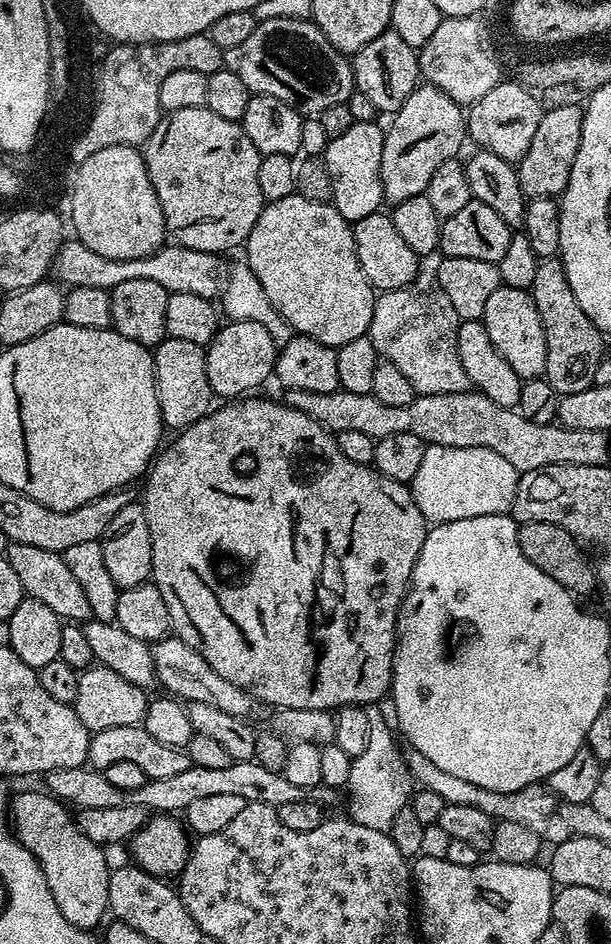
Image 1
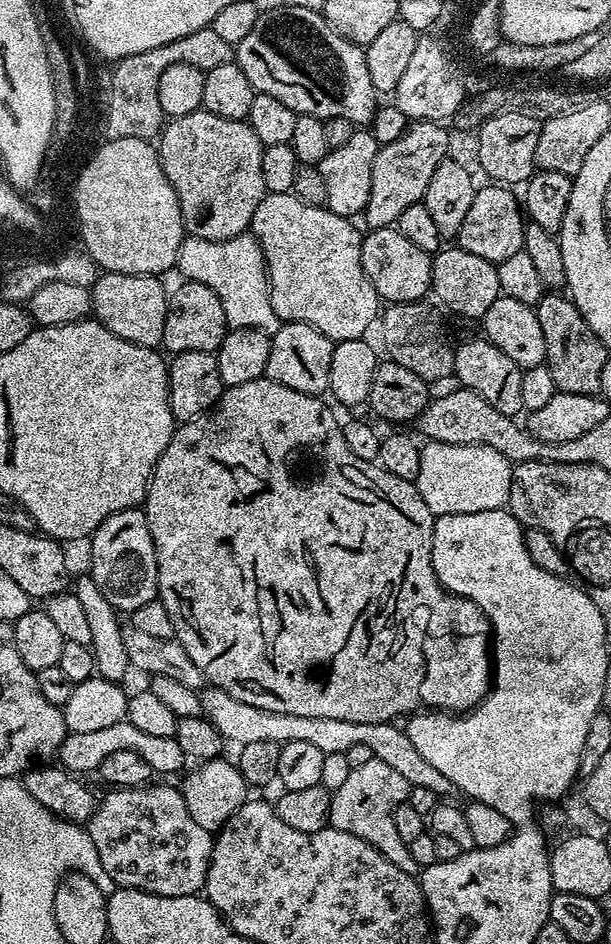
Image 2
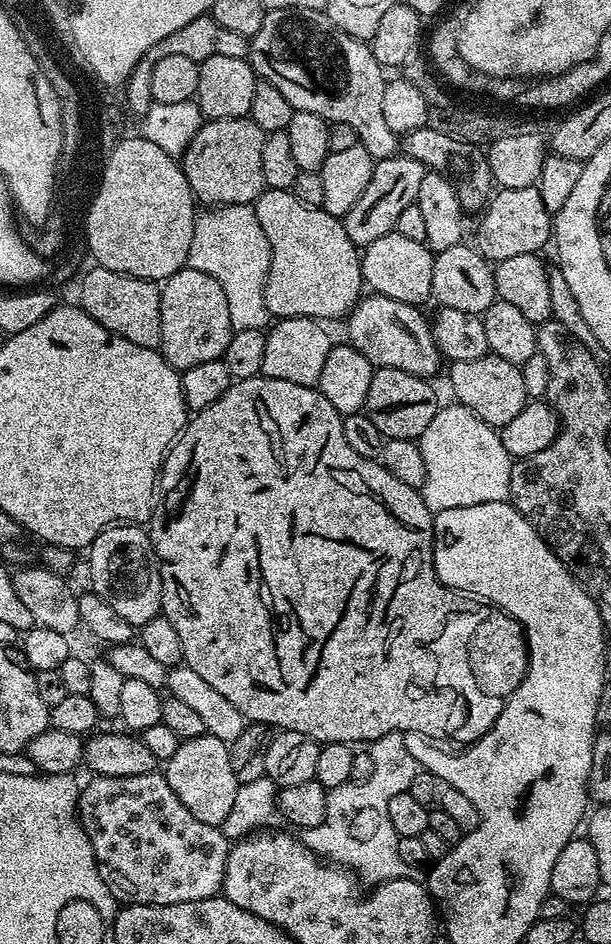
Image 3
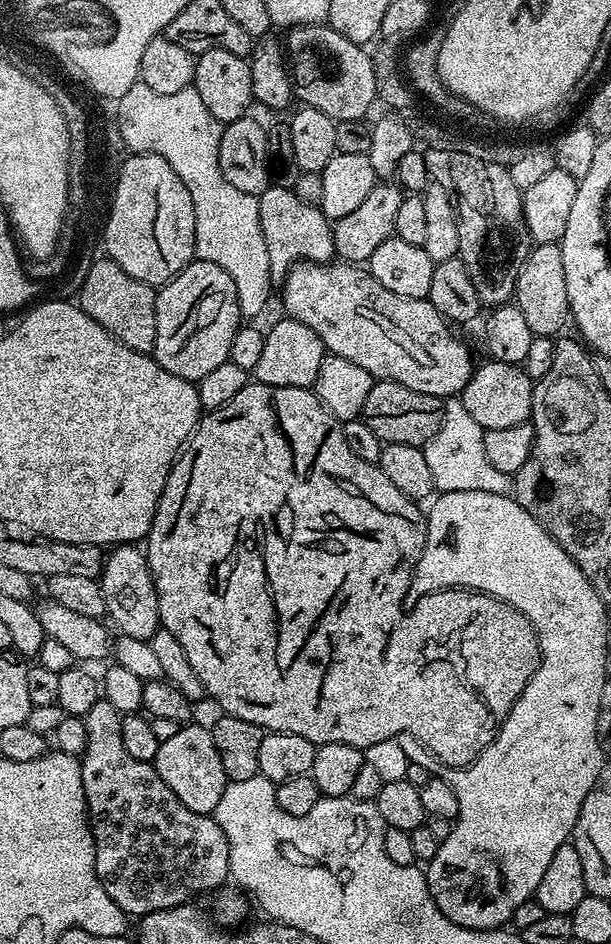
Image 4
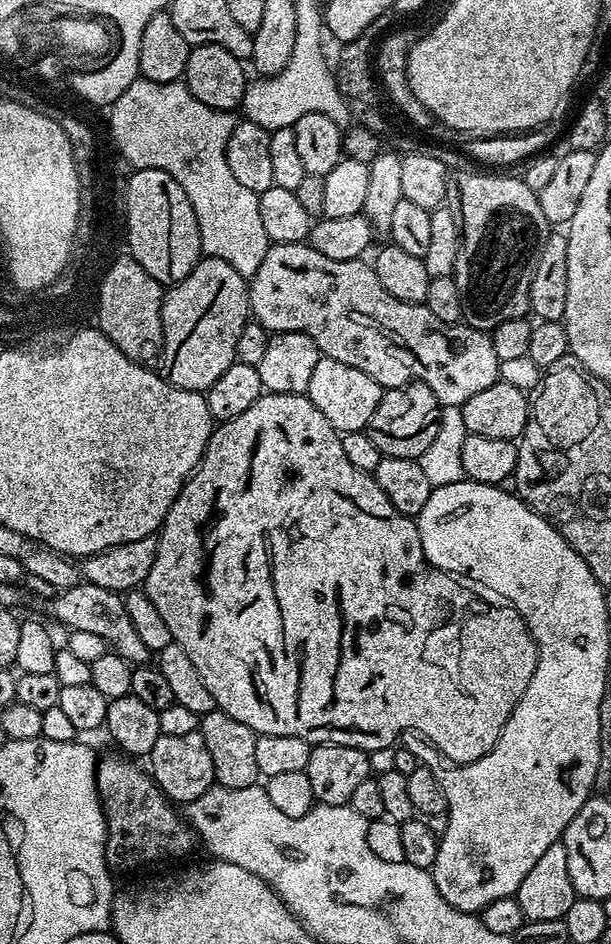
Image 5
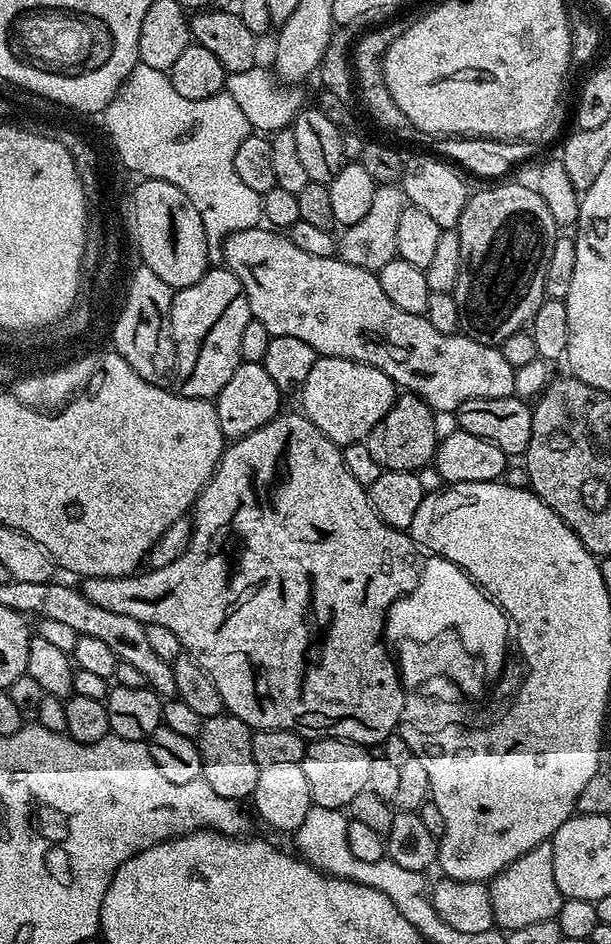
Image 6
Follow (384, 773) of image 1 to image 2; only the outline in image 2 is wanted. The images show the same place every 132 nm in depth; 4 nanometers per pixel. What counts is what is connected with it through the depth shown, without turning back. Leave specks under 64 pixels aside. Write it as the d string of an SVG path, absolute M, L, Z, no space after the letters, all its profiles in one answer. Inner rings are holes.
M373 759L363 766L352 768L350 778L342 782L342 786L332 793L332 814L330 817L331 827L338 830L346 830L346 834L354 834L366 842L370 842L394 866L406 870L406 874L419 877L422 869L414 858L410 858L408 844L402 842L398 830L394 826L394 810L399 804L405 803L408 798L409 785L398 770L386 766L386 762Z

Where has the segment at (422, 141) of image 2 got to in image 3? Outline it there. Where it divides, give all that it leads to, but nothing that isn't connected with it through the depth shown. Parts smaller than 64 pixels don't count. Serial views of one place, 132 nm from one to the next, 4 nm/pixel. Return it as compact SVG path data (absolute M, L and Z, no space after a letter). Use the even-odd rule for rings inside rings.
M403 154L373 163L370 182L362 198L358 198L354 207L342 217L346 234L350 234L350 242L354 242L357 249L363 250L370 242L396 230L402 210L406 210L406 206L414 204L418 198L418 186L422 186L425 171L423 162Z

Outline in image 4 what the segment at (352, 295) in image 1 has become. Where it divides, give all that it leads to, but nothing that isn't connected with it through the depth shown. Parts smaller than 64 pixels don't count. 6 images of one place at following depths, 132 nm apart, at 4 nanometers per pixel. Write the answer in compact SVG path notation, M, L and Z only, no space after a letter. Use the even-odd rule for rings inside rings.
M270 186L260 193L258 218L262 222L262 238L266 238L266 254L270 254L270 274L273 281L283 282L295 264L329 263L336 256L332 241L332 224L315 204L302 202L291 188Z

